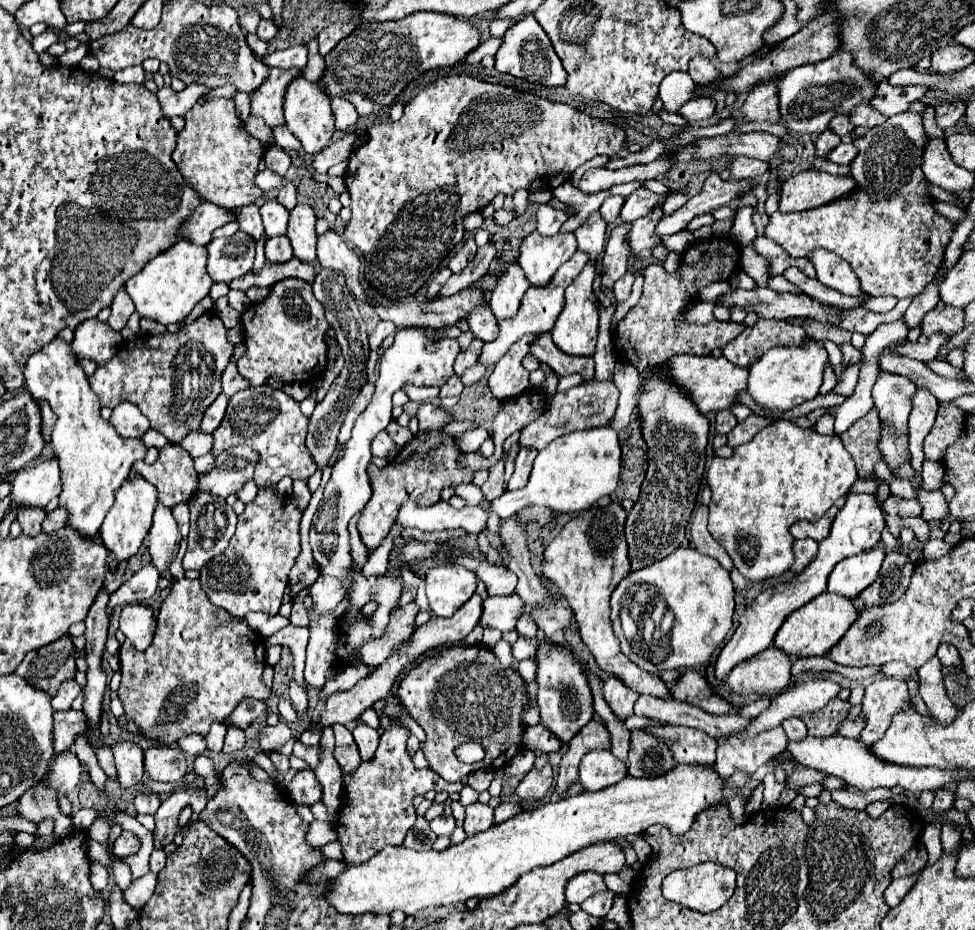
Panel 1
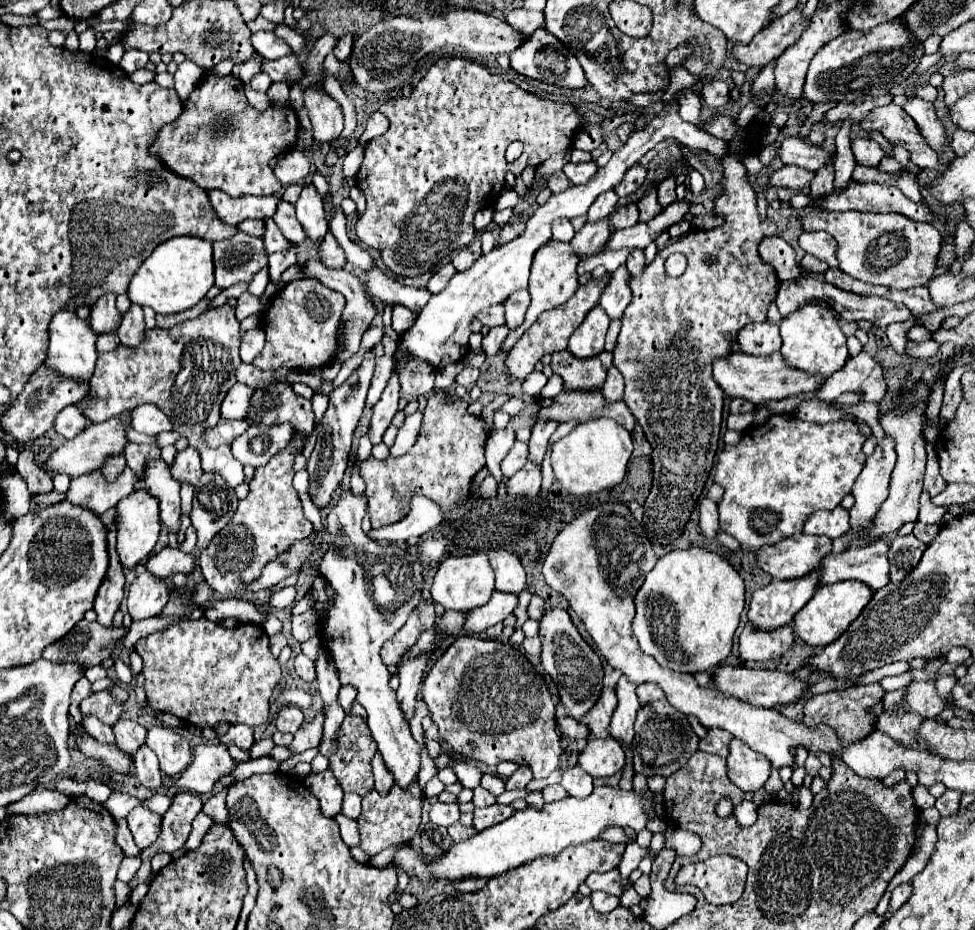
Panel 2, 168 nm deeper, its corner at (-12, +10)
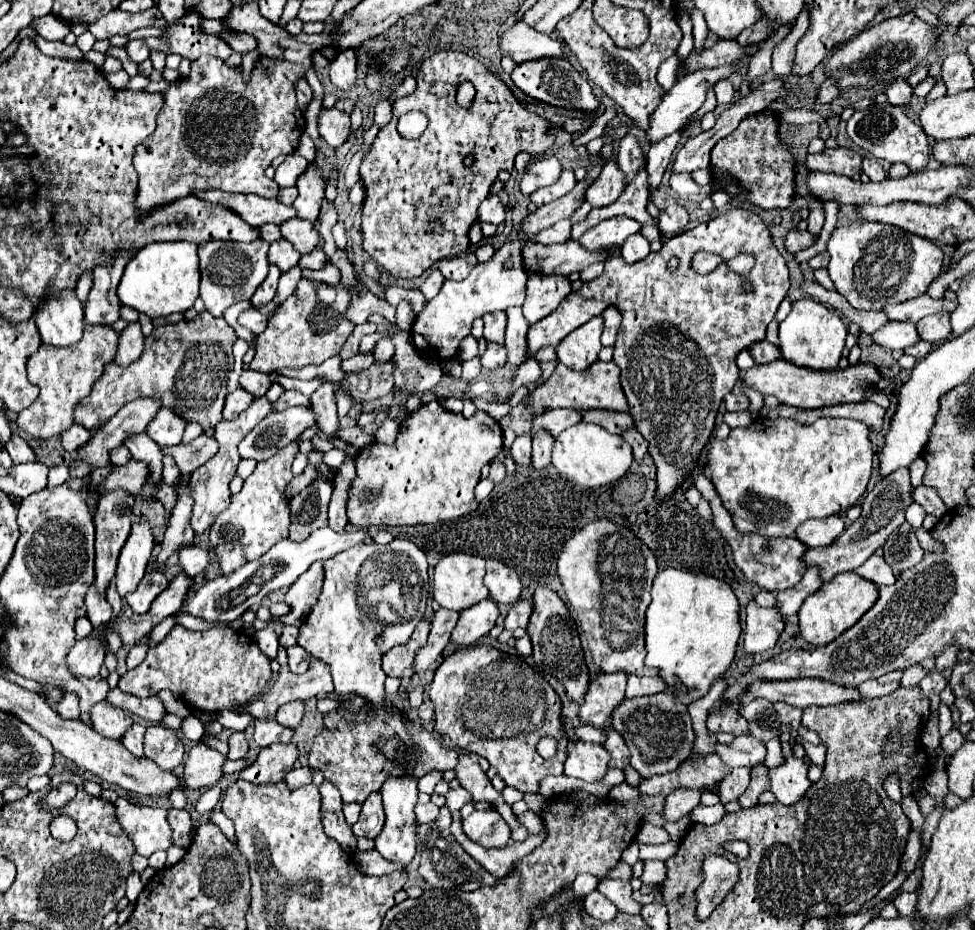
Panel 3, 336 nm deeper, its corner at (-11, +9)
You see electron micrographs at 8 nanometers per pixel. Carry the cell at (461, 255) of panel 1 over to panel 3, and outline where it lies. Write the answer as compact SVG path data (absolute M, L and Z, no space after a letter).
M473 251L465 253L465 255L457 255L457 257L447 257L443 261L439 261L439 271L443 273L445 279L455 279L461 281L465 279L471 269L477 265L477 257Z

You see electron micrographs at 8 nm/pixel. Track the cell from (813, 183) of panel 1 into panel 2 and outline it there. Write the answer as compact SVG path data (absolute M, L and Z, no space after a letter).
M850 182L844 192L834 192L824 202L814 202L816 206L824 206L826 210L846 212L896 212L914 222L934 222L936 214L924 202L912 202L898 188L882 186L882 184L858 184Z

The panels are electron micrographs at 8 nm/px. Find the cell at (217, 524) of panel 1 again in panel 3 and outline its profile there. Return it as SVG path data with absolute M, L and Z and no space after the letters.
M259 397L259 399L255 399L255 403L253 403L249 409L245 409L237 419L233 419L233 421L225 421L225 419L223 419L223 421L217 423L213 437L215 437L217 443L219 443L219 451L217 451L217 455L211 457L205 465L201 465L197 471L193 471L193 473L191 473L191 481L189 481L191 497L193 497L193 503L195 503L195 505L193 505L193 515L191 515L191 527L193 527L193 531L195 531L197 535L205 533L205 531L211 527L211 523L215 523L217 515L219 515L223 509L229 507L229 503L231 503L229 483L231 483L231 479L235 477L237 465L239 465L239 461L241 461L239 451L237 451L237 445L239 445L239 441L241 441L269 411L271 411L271 401L269 401L267 397Z

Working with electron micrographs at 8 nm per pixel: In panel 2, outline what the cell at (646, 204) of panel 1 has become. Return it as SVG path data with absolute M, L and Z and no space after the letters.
M630 202L630 204L620 206L620 208L610 216L610 222L612 222L612 226L614 226L616 230L634 226L634 224L638 222L638 208L636 208L636 202Z

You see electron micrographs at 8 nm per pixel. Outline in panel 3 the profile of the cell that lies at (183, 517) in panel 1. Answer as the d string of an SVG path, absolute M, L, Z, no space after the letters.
M163 455L163 481L165 481L167 485L175 487L179 475L181 475L181 471L179 471L175 459L173 459L171 455Z

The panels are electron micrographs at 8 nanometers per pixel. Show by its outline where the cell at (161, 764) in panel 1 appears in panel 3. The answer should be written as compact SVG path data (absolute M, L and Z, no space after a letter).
M149 725L145 731L145 757L161 769L173 771L183 761L183 743L177 733L165 725Z

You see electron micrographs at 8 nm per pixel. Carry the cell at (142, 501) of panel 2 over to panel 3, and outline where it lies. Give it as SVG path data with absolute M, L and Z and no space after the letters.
M141 517L137 523L133 523L131 535L123 545L123 551L117 563L115 581L117 581L117 593L121 597L135 591L135 587L143 579L153 545L155 545L155 537L153 537L151 525L145 517Z

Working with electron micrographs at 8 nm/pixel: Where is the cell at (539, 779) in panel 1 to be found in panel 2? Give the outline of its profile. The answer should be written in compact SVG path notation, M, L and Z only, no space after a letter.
M458 636L428 672L422 684L422 698L430 708L432 720L438 724L440 736L464 758L480 760L490 766L510 760L520 766L528 766L534 778L546 778L558 768L558 760L564 750L556 728L556 706L552 694L528 658L510 644L502 644L498 640L480 640L474 636Z

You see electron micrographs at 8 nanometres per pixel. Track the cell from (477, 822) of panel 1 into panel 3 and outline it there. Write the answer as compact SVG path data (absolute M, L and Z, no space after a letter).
M473 811L463 819L463 831L483 847L505 847L511 829L497 811Z

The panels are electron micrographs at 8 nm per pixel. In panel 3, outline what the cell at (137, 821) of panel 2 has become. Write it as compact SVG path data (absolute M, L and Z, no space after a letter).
M123 797L115 801L115 807L117 821L133 841L139 855L149 857L151 853L167 849L171 845L171 829L165 809L133 805Z

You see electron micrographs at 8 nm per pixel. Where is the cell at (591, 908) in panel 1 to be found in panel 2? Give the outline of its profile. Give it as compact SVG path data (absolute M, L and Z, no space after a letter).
M592 892L590 898L592 898L592 908L600 914L608 914L618 906L618 898L610 896L606 892Z

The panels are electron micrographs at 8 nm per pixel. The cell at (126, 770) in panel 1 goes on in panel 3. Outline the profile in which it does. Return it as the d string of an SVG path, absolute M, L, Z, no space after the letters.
M105 701L97 703L91 709L91 721L97 733L105 735L107 739L115 739L115 741L121 741L123 731L127 731L127 727L131 727L133 723L133 719L123 709L113 709Z

